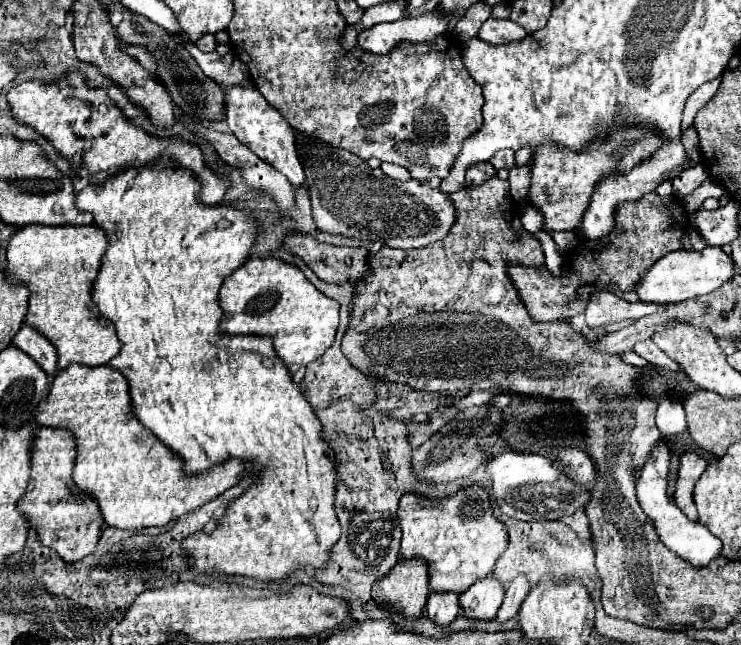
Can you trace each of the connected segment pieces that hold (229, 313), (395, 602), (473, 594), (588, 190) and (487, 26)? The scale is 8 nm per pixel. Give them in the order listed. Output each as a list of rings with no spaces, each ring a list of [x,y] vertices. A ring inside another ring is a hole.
[[[280,258],[248,260],[246,266],[224,280],[218,302],[224,308],[222,330],[272,336],[278,356],[292,374],[332,346],[340,322],[340,304],[316,290],[296,264]]]
[[[398,558],[394,570],[372,586],[372,598],[390,610],[404,612],[408,618],[418,618],[426,606],[430,588],[426,586],[424,562],[402,562]]]
[[[488,574],[486,578],[474,582],[470,590],[462,592],[460,606],[466,616],[470,618],[482,618],[490,620],[496,616],[500,604],[504,600],[504,586],[494,578],[494,574]]]
[[[618,130],[604,144],[592,144],[590,150],[570,152],[558,146],[542,146],[534,152],[532,160],[532,184],[528,200],[544,212],[546,224],[544,230],[576,230],[580,226],[580,218],[588,208],[590,196],[594,192],[594,184],[610,172],[628,172],[632,166],[648,158],[658,146],[660,138],[656,134],[648,134],[642,130]]]
[[[490,18],[490,22],[484,22],[478,32],[478,38],[488,44],[508,44],[522,40],[524,36],[526,32],[522,26],[514,24],[512,20],[498,20],[498,18]]]

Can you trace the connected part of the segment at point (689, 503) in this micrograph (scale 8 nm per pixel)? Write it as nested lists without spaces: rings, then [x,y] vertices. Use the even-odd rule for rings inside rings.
[[[686,452],[680,458],[680,470],[678,470],[678,482],[676,482],[676,492],[674,492],[674,502],[676,506],[688,516],[688,518],[698,518],[696,516],[696,506],[692,500],[694,484],[706,470],[706,460],[700,458],[696,452]]]

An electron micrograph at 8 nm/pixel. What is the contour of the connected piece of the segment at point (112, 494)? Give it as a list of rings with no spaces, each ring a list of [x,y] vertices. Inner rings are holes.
[[[70,364],[62,372],[58,370],[50,388],[50,394],[46,402],[38,406],[36,420],[40,426],[56,426],[70,430],[76,438],[78,456],[76,456],[76,468],[74,468],[74,482],[80,490],[94,494],[94,498],[100,504],[102,518],[108,526],[124,528],[124,530],[136,530],[146,526],[166,526],[172,520],[178,520],[186,512],[194,512],[206,502],[214,500],[222,492],[236,486],[242,478],[242,474],[248,470],[246,462],[238,460],[226,460],[218,466],[212,466],[210,470],[202,474],[186,474],[182,466],[182,458],[178,458],[168,446],[158,442],[154,432],[146,430],[138,418],[132,416],[132,398],[130,398],[130,386],[122,372],[110,368],[110,366],[84,366],[84,364]]]

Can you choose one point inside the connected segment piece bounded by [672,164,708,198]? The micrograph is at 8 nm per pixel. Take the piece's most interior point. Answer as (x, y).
(686, 183)

